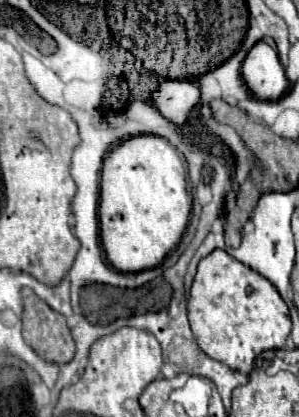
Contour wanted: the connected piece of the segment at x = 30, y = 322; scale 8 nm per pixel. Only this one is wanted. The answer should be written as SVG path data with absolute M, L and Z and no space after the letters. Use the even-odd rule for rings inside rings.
M23 289L23 339L49 363L63 365L75 355L75 343L69 337L65 317L53 311L31 289Z

